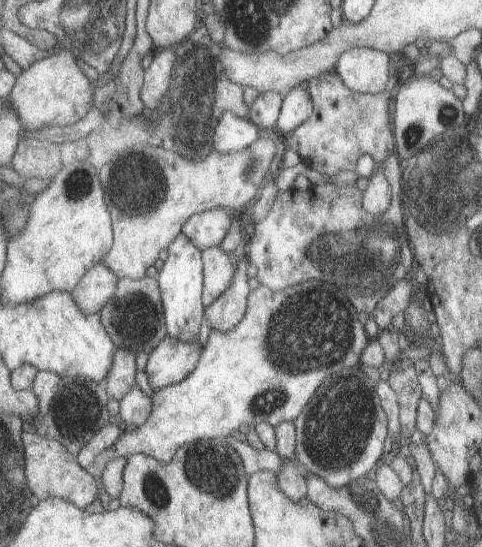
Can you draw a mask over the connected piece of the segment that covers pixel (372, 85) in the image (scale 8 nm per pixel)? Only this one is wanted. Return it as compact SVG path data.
M351 48L339 56L333 72L351 92L379 94L391 88L391 62L391 56L379 50Z

